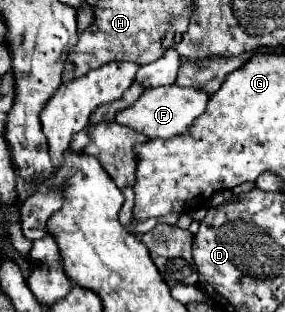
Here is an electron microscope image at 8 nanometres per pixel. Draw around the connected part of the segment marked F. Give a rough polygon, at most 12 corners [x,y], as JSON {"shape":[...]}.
{"shape":[[196,88],[144,90],[114,122],[174,138],[206,110]]}

